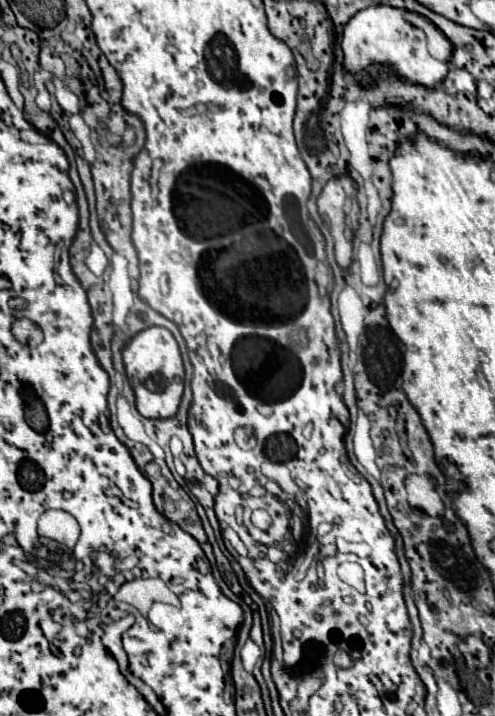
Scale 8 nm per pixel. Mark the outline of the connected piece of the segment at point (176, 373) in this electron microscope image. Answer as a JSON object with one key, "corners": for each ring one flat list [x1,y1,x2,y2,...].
{"corners":[[160,326,144,328,122,348,122,360,136,396,136,410,144,418,172,418,184,390,184,368,174,336]]}

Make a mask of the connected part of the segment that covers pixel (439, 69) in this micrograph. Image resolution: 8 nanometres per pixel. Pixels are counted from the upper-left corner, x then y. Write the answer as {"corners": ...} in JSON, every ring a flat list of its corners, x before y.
{"corners":[[374,6,356,12,348,24,344,26,342,38,344,50,344,74,350,76,362,88,370,88,374,84,374,76,370,72,372,66,384,66,396,78,420,84,426,88,438,88,448,74,448,64,434,60,426,50,426,36,422,30,414,28,404,20,404,12,390,6]]}

